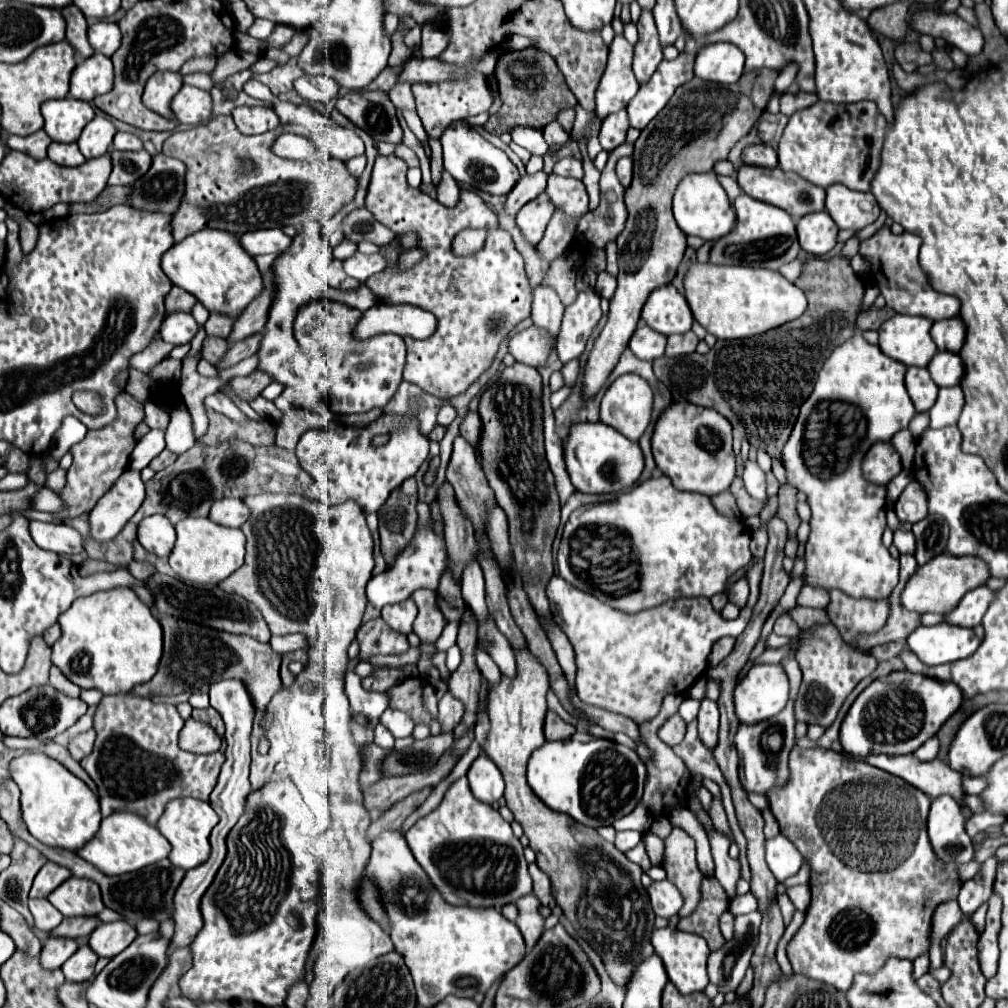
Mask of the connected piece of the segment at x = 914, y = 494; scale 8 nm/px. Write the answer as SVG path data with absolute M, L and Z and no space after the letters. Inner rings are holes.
M912 481L902 491L902 495L898 497L898 501L894 505L894 511L896 511L898 519L906 521L906 523L918 523L920 519L924 519L928 515L926 495L922 493L922 487L916 481Z

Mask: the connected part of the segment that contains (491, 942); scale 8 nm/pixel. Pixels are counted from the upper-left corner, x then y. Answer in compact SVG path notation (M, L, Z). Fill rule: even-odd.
M382 833L372 843L372 857L370 857L370 873L378 877L378 885L382 885L382 897L386 897L386 913L390 913L392 931L390 937L398 953L406 957L406 965L414 977L418 1003L424 1007L438 1005L444 997L470 997L470 987L486 993L506 971L518 965L524 957L524 937L516 923L508 921L496 909L470 909L470 907L452 907L442 901L440 893L434 889L418 861L414 859L412 851L406 845L402 833Z

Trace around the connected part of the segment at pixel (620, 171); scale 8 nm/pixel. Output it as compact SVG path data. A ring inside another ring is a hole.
M622 157L616 163L616 175L624 187L630 185L630 181L632 181L632 159L630 157Z

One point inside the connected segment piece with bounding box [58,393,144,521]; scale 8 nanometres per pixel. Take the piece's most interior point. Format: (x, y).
(102, 456)

